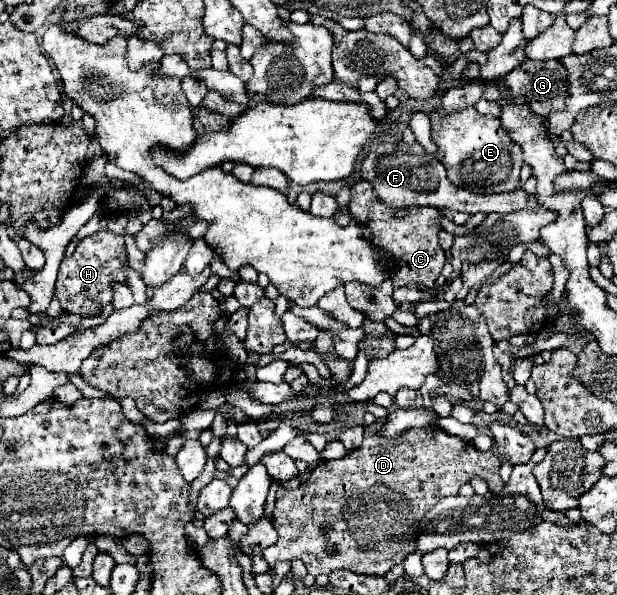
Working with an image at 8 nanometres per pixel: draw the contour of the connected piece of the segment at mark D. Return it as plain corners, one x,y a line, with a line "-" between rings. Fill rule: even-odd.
385,418
375,420
371,426
365,426
363,444
337,460
319,460
311,470
309,480
299,488
281,488
277,492
277,502
273,510
275,528
279,540
263,552
263,558
269,566
277,562
301,560
309,574
331,574
333,570
349,568
359,574
379,574
383,576
391,566
401,564
403,556
415,548
415,532
419,520
425,512
445,496
459,494
461,484
479,476
489,484
491,492
503,490
503,480
499,476
501,460
493,452
481,452
473,442
465,442
453,434
447,434
439,426
409,428
401,432
401,438
387,438
381,434
-
327,524
329,536
323,536
319,526

